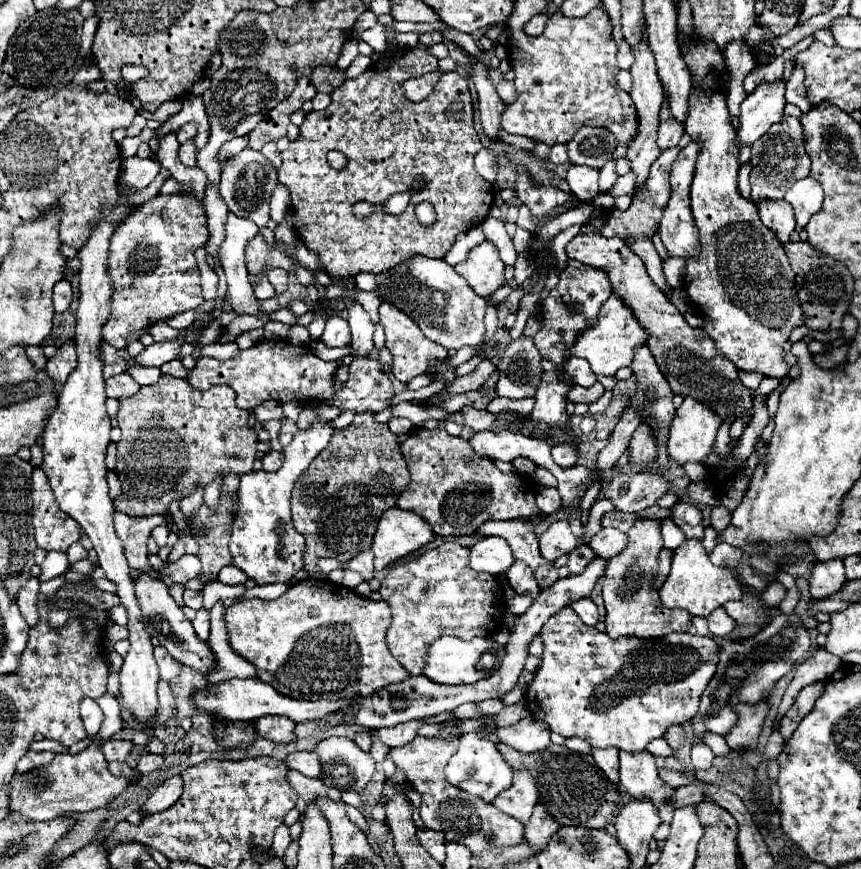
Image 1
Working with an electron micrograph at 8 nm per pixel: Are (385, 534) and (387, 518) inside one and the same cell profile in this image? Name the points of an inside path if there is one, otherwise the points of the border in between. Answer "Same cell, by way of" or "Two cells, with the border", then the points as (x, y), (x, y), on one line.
Same cell, by way of (393, 524)

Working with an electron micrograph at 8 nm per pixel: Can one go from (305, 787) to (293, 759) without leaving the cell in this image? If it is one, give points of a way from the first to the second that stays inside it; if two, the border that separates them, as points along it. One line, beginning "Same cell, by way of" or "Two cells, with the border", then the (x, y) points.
Two cells, with the border (289, 770), (299, 771), (300, 773), (302, 773), (302, 775), (305, 775), (309, 778), (321, 778)

